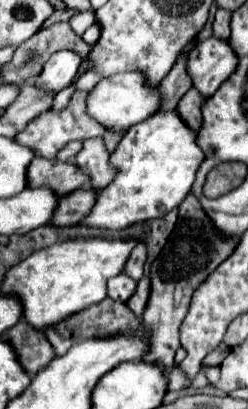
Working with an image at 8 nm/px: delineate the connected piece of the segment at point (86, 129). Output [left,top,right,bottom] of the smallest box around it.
[16,90,106,158]

